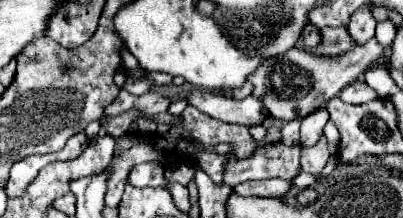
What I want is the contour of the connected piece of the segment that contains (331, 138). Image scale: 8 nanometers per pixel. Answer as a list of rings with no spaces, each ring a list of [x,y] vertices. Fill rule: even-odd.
[[[332,121],[326,123],[324,135],[326,135],[326,141],[328,141],[328,153],[330,153],[332,157],[336,157],[336,155],[338,155],[338,141],[340,141],[340,135],[338,135],[338,129],[332,125]]]

